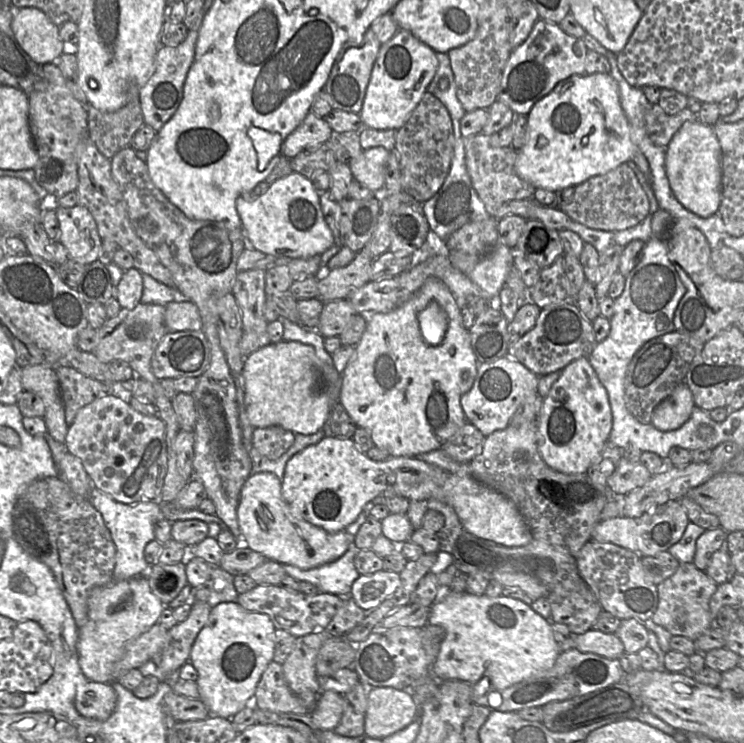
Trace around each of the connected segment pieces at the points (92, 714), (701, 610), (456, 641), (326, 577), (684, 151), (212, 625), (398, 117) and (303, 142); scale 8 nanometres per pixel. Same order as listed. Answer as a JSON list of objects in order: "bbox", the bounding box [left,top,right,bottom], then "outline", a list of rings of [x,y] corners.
[{"bbox":[74,681,117,721],"outline":[[[88,681],[77,691],[74,705],[80,715],[99,721],[107,720],[115,710],[117,694],[111,683]]]},{"bbox":[651,562,717,640],"outline":[[[693,562],[680,563],[672,576],[657,585],[658,605],[651,620],[673,636],[696,640],[715,623],[710,613],[709,601],[717,586],[705,571],[699,570]]]},{"bbox":[427,586,559,691],"outline":[[[440,586],[435,601],[430,607],[427,624],[442,626],[446,636],[439,645],[438,655],[432,664],[431,674],[437,681],[461,680],[475,684],[482,678],[489,680],[489,691],[501,691],[531,677],[540,676],[550,670],[559,654],[551,621],[536,613],[531,605],[515,598],[472,595],[467,592],[452,592],[449,586]]]},{"bbox":[281,544,360,597],"outline":[[[354,544],[337,560],[311,569],[300,569],[293,565],[281,564],[286,574],[294,577],[297,581],[307,581],[317,587],[320,593],[330,593],[340,597],[350,597],[351,586],[360,575],[355,566],[354,558],[359,551]]]},{"bbox":[666,119,722,217],"outline":[[[699,119],[685,122],[666,150],[666,173],[680,203],[700,217],[718,212],[722,195],[722,150],[714,127]]]},{"bbox":[189,602,276,719],"outline":[[[222,602],[211,608],[207,623],[197,635],[189,657],[189,662],[198,672],[196,683],[200,692],[199,698],[211,716],[231,719],[247,705],[253,704],[261,676],[273,660],[275,630],[276,628],[267,615],[247,610],[237,602]]]},{"bbox":[359,29,438,130],"outline":[[[399,29],[390,40],[381,45],[374,62],[362,108],[359,112],[364,127],[375,130],[398,130],[401,128],[420,102],[437,68],[438,60],[435,51],[416,38],[410,31]]]},{"bbox":[283,111,332,159],"outline":[[[311,111],[301,124],[284,141],[283,155],[288,159],[307,149],[315,149],[326,143],[332,129],[324,118],[317,117]]]}]

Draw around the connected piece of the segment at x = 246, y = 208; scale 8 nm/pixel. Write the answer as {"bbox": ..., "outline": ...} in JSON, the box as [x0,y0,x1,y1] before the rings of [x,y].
{"bbox":[236,171,338,258],"outline":[[[294,171],[271,183],[269,189],[254,201],[238,197],[236,210],[248,245],[265,254],[286,258],[309,258],[321,255],[338,243],[324,220],[320,193],[310,179]]]}

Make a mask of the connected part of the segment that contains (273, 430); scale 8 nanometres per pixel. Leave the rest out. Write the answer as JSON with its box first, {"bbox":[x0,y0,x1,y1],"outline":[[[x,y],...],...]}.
{"bbox":[252,426,295,460],"outline":[[[280,426],[255,428],[252,435],[253,447],[269,460],[280,458],[294,443],[295,433]]]}

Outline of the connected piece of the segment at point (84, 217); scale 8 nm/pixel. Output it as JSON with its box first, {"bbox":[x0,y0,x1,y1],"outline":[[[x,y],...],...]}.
{"bbox":[55,204,102,265],"outline":[[[79,204],[65,208],[55,205],[59,222],[58,241],[67,249],[69,258],[88,265],[98,259],[102,239],[89,210]]]}

